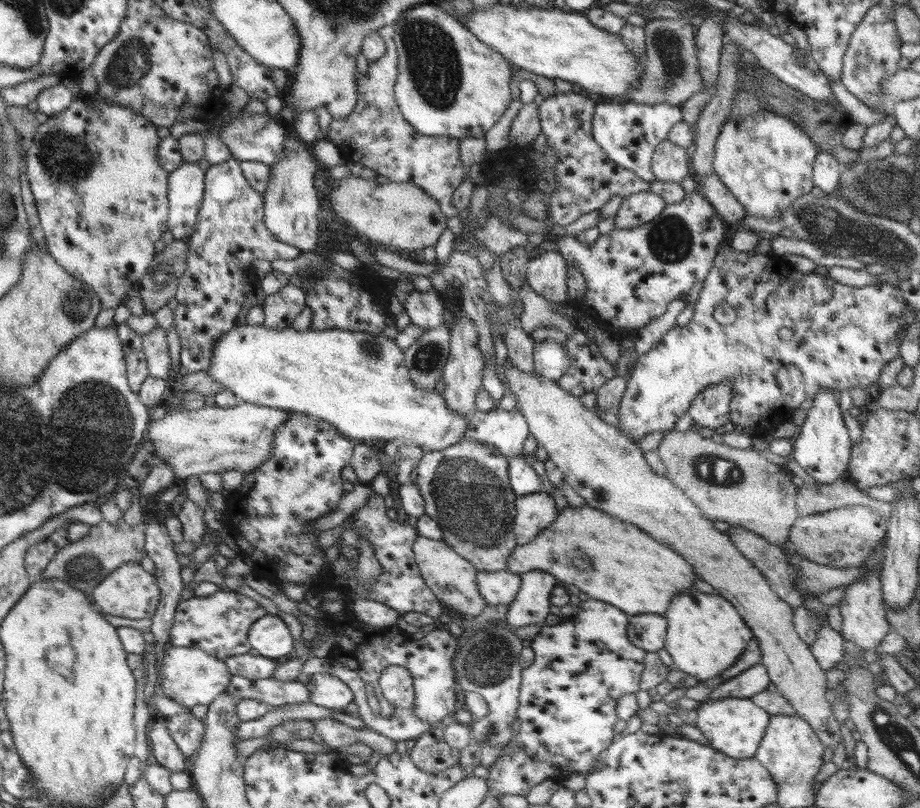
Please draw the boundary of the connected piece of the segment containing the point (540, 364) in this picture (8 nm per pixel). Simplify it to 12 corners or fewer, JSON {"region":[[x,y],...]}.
{"region":[[550,337],[535,343],[534,372],[556,383],[570,368],[565,348]]}

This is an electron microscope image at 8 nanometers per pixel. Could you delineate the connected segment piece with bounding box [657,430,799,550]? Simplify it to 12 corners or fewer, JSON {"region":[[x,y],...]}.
{"region":[[670,430],[666,474],[711,521],[784,550],[790,472],[760,451]]}

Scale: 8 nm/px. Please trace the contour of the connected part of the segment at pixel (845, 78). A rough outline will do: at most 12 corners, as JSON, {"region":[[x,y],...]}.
{"region":[[873,4],[852,33],[840,81],[870,108],[899,69],[893,11]]}

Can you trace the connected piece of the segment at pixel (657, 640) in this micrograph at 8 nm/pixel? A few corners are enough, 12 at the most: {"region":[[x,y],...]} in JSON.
{"region":[[659,614],[629,615],[630,643],[663,649],[667,622]]}

